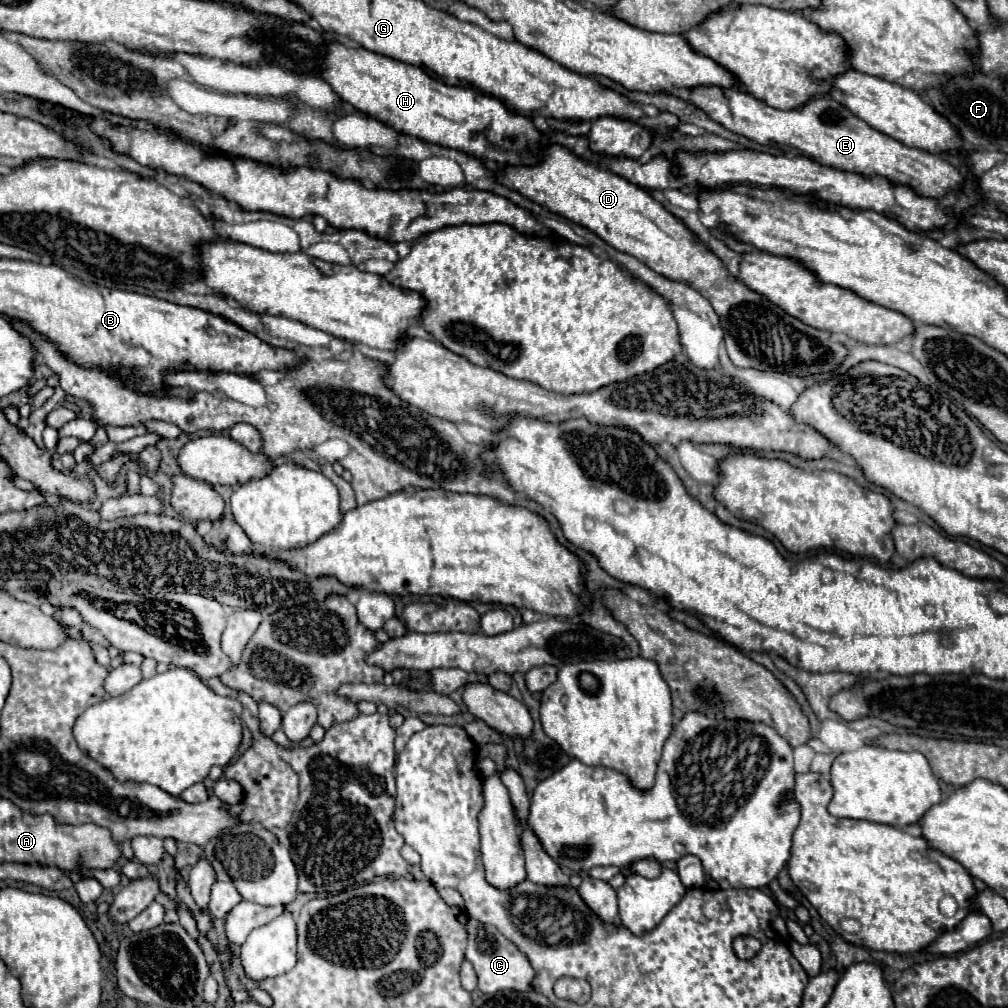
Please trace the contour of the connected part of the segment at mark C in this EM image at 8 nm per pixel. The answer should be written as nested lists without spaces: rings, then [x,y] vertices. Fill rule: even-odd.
[[[468,918],[466,924],[466,932],[468,932],[468,948],[466,948],[466,960],[472,962],[476,974],[478,974],[478,990],[480,992],[498,992],[504,988],[512,988],[512,990],[530,990],[530,982],[532,982],[532,966],[528,964],[528,958],[506,938],[502,936],[492,924],[480,924],[474,918]],[[484,930],[484,938],[478,938],[478,932]]]

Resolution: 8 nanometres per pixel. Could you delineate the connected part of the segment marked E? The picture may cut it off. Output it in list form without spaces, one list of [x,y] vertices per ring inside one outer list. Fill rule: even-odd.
[[[696,86],[688,88],[688,100],[696,108],[706,112],[706,116],[714,122],[758,144],[784,144],[820,164],[860,172],[864,176],[884,176],[892,182],[914,188],[922,196],[942,198],[946,192],[962,184],[958,168],[954,168],[948,160],[920,148],[910,148],[900,140],[894,140],[890,136],[884,136],[882,132],[876,132],[874,128],[868,128],[864,120],[852,116],[842,104],[834,102],[828,96],[812,96],[800,108],[778,110],[766,106],[762,100],[756,100],[752,94],[738,88]]]

